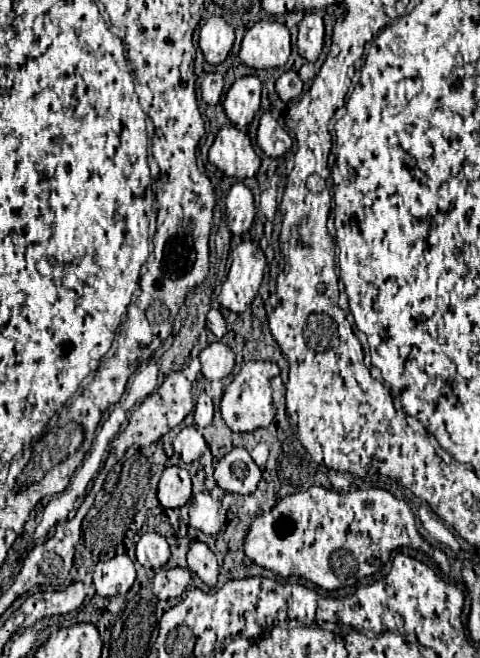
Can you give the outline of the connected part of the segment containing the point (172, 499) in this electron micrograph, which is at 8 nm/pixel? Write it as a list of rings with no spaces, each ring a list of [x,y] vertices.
[[[166,467],[158,483],[158,499],[162,507],[182,507],[192,495],[190,473],[180,467]]]

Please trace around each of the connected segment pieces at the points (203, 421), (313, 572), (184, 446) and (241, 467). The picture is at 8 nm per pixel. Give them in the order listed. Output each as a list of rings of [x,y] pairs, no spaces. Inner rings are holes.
[[[200,393],[196,397],[196,407],[194,407],[194,421],[198,427],[206,427],[212,423],[212,415],[214,415],[214,405],[212,399],[206,393]]]
[[[312,485],[306,491],[296,491],[296,493],[282,497],[272,507],[272,511],[260,513],[252,521],[244,537],[244,553],[256,565],[270,569],[282,577],[290,577],[290,575],[304,577],[326,591],[334,591],[340,587],[352,587],[358,579],[378,573],[382,565],[390,559],[392,551],[400,547],[420,549],[426,555],[430,555],[436,563],[438,559],[444,559],[452,569],[452,561],[438,547],[432,547],[428,541],[420,537],[414,525],[414,515],[410,507],[402,499],[396,499],[386,489],[358,489],[358,491],[344,493],[336,489],[326,489],[322,485]]]
[[[182,427],[182,431],[174,439],[174,453],[184,461],[192,463],[206,451],[206,441],[196,427]]]
[[[236,447],[218,459],[214,469],[214,479],[220,489],[228,493],[248,495],[256,491],[262,473],[258,465],[252,461],[250,453],[244,447]]]

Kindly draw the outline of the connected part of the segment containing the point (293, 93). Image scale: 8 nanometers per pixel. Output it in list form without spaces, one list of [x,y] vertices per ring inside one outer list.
[[[286,71],[284,75],[280,75],[280,79],[276,81],[276,93],[280,95],[282,101],[290,101],[300,97],[302,93],[302,81],[298,77],[296,71]]]

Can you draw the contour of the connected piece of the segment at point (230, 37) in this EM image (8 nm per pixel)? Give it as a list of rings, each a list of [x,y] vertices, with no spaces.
[[[210,17],[200,29],[198,45],[206,61],[218,65],[228,57],[234,45],[234,29],[222,17]]]

